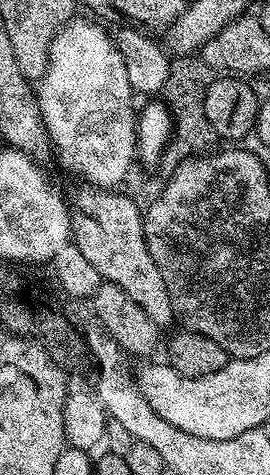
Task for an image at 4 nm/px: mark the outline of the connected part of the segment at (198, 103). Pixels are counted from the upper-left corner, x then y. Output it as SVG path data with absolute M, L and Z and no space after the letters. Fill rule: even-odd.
M179 55L170 63L168 80L162 93L163 101L169 105L172 119L172 141L166 148L165 163L178 165L185 157L203 153L212 143L217 143L218 137L204 115L204 96L206 88L210 87L218 77L217 65L206 62L200 56Z

